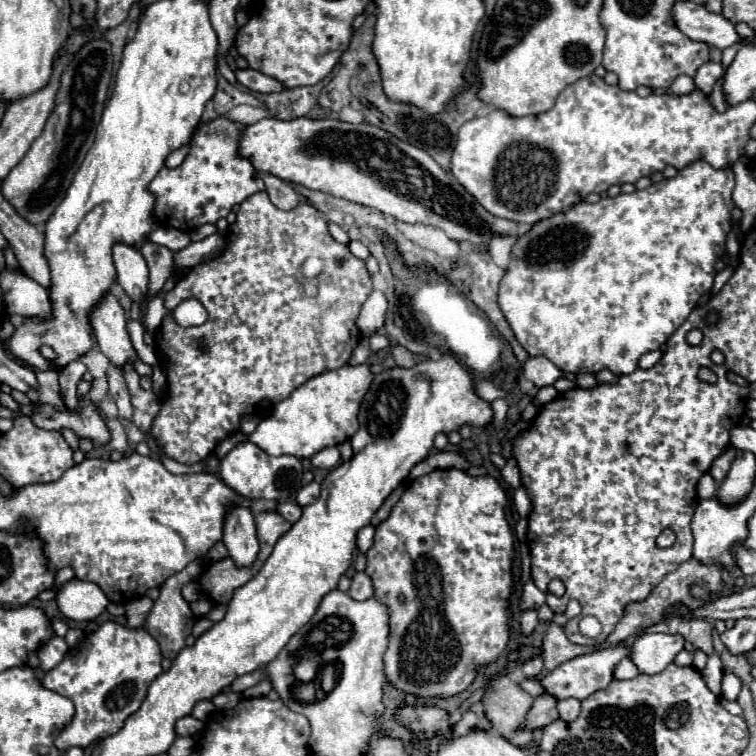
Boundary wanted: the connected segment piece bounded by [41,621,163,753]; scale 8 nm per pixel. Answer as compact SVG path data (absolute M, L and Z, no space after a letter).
M107 621L95 633L89 633L79 647L69 649L67 657L41 679L45 689L61 693L75 703L75 715L55 737L55 747L61 753L71 747L85 749L97 739L117 733L125 719L141 707L149 683L163 673L161 659L157 641L145 629L129 629L115 621Z

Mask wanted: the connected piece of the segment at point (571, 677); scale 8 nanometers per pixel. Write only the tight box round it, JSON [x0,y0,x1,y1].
[539,645,627,699]

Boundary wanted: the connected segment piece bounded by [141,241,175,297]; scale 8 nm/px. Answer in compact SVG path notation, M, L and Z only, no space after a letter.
M151 241L143 243L141 255L149 265L149 297L151 297L165 285L167 279L173 277L175 261L173 261L173 253L167 247L155 245Z

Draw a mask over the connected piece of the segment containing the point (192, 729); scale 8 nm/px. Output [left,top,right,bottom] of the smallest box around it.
[175,715,203,737]

